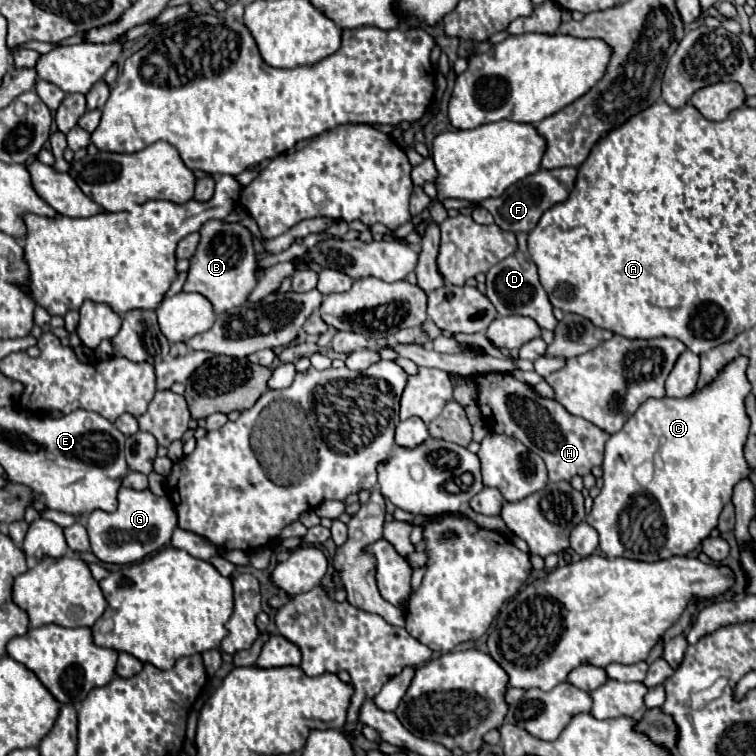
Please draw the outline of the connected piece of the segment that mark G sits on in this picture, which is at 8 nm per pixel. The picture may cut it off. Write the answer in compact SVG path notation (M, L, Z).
M120 487L118 509L114 513L92 511L86 529L92 553L102 563L126 565L126 563L136 563L154 551L160 551L170 541L176 525L178 525L176 509L168 497L156 497L148 489L134 491L128 487Z

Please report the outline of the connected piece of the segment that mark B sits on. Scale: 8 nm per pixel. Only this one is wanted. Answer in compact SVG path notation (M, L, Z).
M222 221L204 223L200 235L202 239L194 257L190 259L190 271L182 291L204 295L212 303L212 309L218 315L222 311L242 305L256 287L256 277L254 277L256 253L252 249L252 235L240 223L224 225Z

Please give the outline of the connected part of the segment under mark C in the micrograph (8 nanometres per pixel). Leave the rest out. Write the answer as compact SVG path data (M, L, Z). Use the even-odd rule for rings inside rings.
M740 355L724 365L718 377L714 377L706 387L686 399L648 399L626 421L626 425L608 439L602 463L604 487L594 499L592 513L588 515L588 523L598 531L600 549L606 557L626 557L652 563L674 555L688 555L718 525L722 507L732 499L736 483L750 475L750 465L744 459L744 443L750 427L744 399L752 391L752 385L746 377L746 369L748 357ZM644 491L656 497L662 509L664 529L656 529L656 525L642 525L648 521L642 519L640 507L628 507L630 499Z

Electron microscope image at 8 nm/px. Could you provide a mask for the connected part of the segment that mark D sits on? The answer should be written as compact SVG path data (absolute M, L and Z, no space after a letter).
M520 251L512 253L510 257L502 259L500 263L492 265L486 273L486 297L494 303L500 315L524 315L530 317L538 323L542 329L554 329L556 327L556 317L552 315L552 305L548 301L548 295L544 287L540 285L536 265L526 259Z

